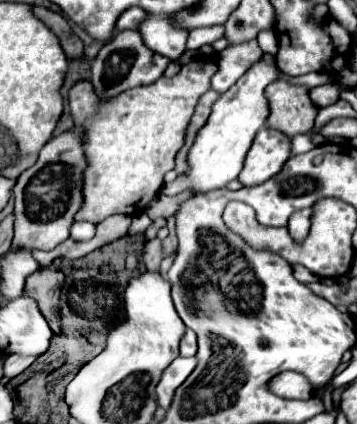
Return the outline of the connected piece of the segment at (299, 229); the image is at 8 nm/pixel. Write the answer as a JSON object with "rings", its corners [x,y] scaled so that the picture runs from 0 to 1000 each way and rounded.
{"rings":[[[866,491],[854,495],[838,495],[832,505],[821,505],[810,514],[810,552],[826,571],[849,571],[860,561],[860,547],[866,547]]]}

